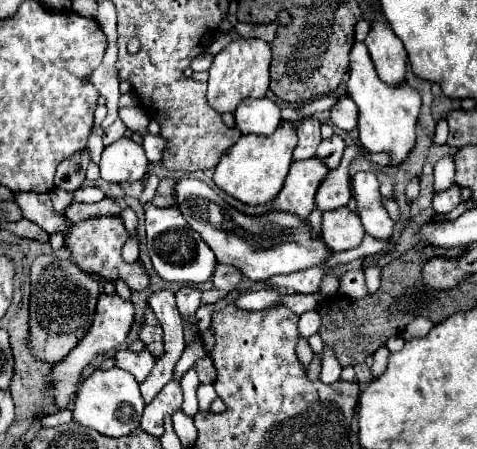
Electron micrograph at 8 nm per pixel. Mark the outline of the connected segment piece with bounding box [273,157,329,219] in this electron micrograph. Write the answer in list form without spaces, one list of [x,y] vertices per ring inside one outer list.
[[[317,157],[293,161],[285,185],[273,201],[273,209],[299,213],[299,217],[307,219],[311,209],[315,207],[317,187],[327,177],[327,173],[327,165],[323,165]]]

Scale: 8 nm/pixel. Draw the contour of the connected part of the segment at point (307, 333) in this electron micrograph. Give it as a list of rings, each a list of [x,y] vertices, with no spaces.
[[[315,309],[305,311],[305,313],[301,315],[301,319],[299,319],[299,335],[301,335],[301,337],[311,337],[313,333],[317,333],[319,325],[321,325],[319,313],[315,313]]]

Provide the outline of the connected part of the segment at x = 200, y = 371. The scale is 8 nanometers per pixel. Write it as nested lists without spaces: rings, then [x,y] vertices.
[[[201,357],[201,359],[197,359],[197,361],[193,363],[193,369],[197,371],[197,377],[199,377],[201,383],[213,383],[215,377],[217,377],[215,367],[213,367],[213,363],[209,361],[209,357]]]

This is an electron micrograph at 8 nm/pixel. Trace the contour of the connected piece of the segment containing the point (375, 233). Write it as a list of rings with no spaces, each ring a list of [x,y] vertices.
[[[355,173],[353,181],[353,199],[367,235],[375,239],[389,239],[393,235],[393,219],[383,207],[379,193],[379,181],[373,173]]]

